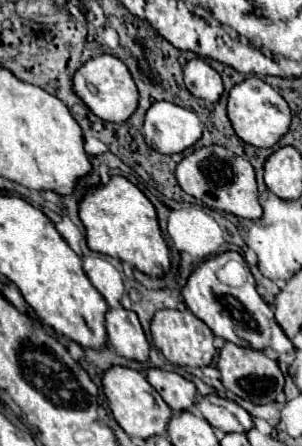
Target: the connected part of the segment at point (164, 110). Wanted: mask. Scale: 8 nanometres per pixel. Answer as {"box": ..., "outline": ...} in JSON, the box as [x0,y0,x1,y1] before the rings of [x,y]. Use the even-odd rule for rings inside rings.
{"box":[144,101,202,155],"outline":[[[156,101],[146,113],[144,139],[166,155],[182,153],[202,137],[202,123],[196,113],[168,101]]]}

